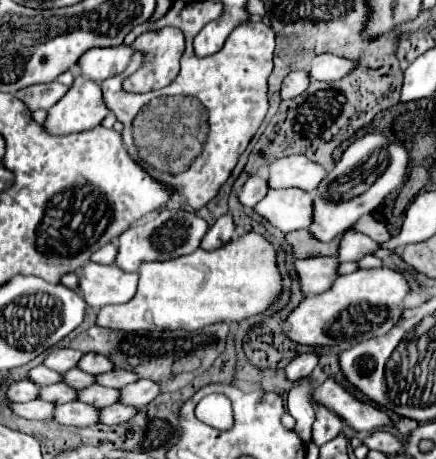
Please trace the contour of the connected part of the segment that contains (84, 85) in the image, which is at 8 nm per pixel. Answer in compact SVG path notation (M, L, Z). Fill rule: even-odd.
M76 75L70 91L48 109L42 127L50 135L68 135L98 127L106 115L108 109L102 101L100 87L94 85L94 81Z

